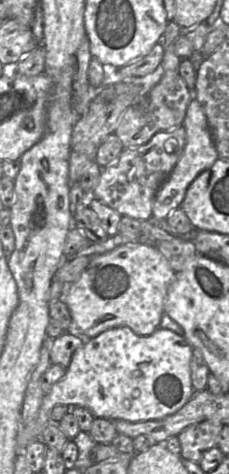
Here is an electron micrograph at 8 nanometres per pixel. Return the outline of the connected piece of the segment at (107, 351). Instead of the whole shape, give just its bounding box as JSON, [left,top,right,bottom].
[17,326,195,450]

